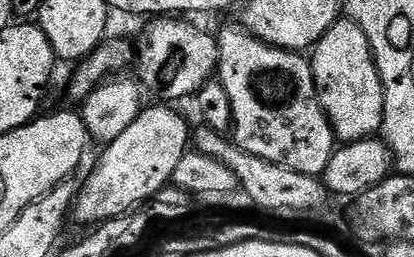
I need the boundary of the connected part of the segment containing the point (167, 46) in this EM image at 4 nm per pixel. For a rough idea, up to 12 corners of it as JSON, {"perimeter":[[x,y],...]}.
{"perimeter":[[158,16],[136,46],[141,85],[170,104],[215,77],[217,37]]}

